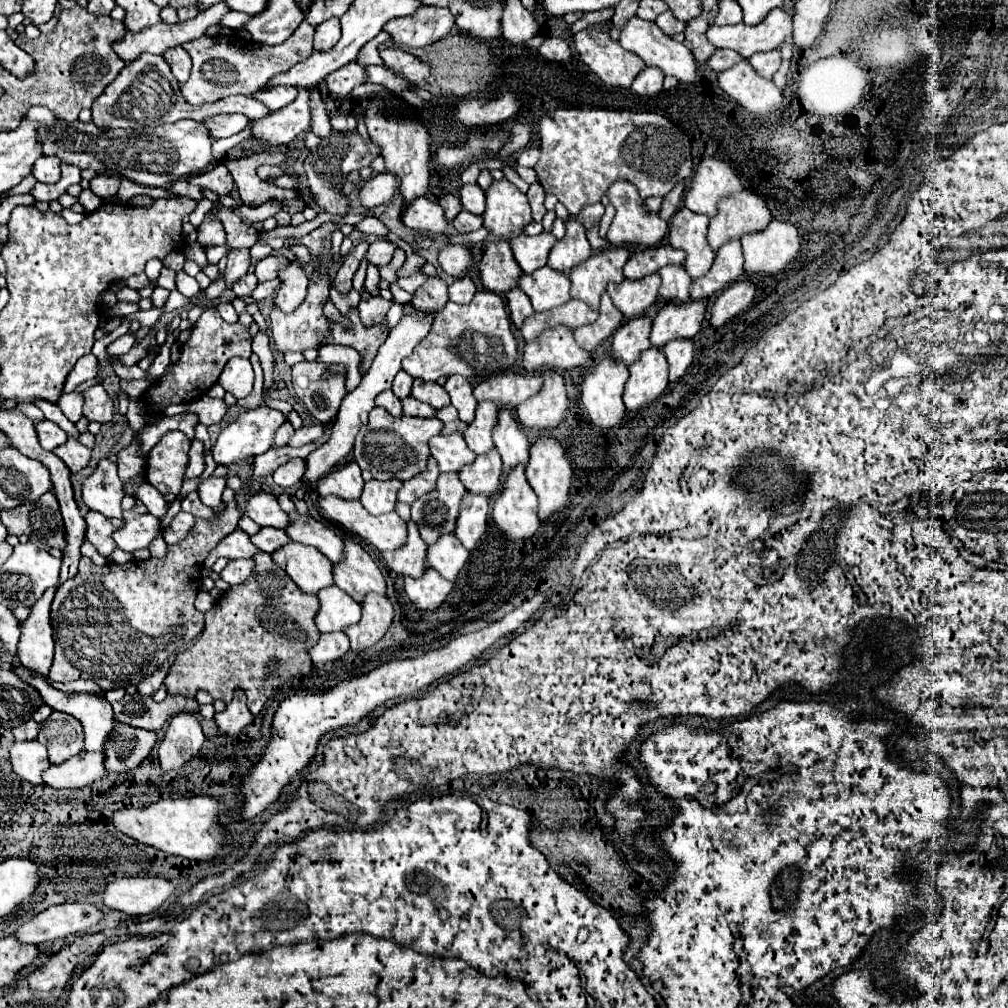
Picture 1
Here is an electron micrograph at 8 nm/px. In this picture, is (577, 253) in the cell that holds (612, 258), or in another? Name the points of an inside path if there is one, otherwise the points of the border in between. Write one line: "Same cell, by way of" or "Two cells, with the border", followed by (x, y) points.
Two cells, with the border (568, 274), (575, 267), (587, 261), (594, 253)

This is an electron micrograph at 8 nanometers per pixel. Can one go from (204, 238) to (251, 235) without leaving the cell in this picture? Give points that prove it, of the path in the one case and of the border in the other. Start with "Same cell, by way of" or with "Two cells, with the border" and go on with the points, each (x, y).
Two cells, with the border (212, 213), (216, 214), (216, 216), (222, 221), (222, 224), (224, 225), (225, 231), (227, 232), (228, 246)

